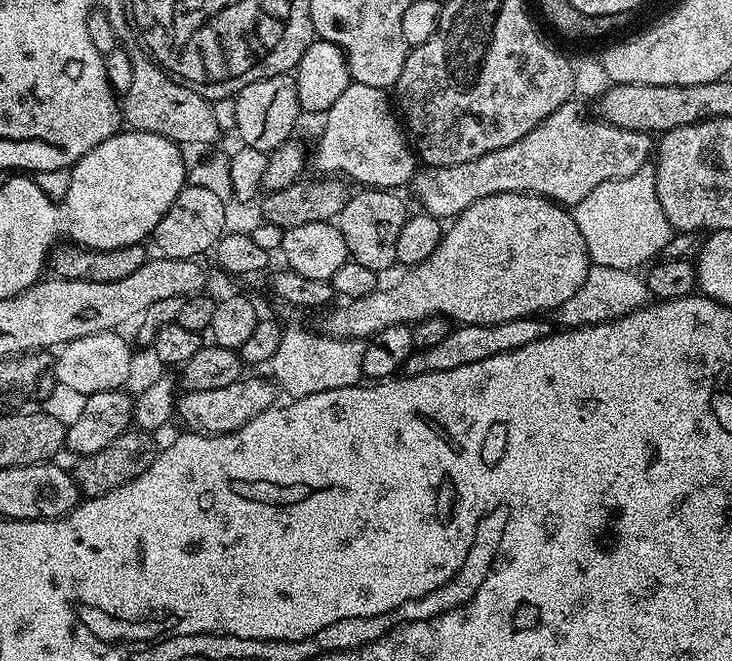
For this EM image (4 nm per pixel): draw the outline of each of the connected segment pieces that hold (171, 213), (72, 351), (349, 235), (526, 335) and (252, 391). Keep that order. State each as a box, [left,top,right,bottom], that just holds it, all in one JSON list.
[[151,183,228,260],[54,331,134,398],[335,188,410,274],[403,316,550,376],[175,376,278,436]]

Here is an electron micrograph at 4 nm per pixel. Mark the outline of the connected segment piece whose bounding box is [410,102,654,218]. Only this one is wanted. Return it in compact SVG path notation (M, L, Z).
M576 102L563 104L558 110L554 110L554 114L547 116L544 123L537 124L534 130L530 130L530 134L518 138L518 142L510 142L510 146L502 146L502 150L482 154L482 158L474 158L470 162L462 162L449 168L421 167L410 181L410 189L420 199L420 204L424 207L421 209L427 215L437 218L455 218L474 206L474 202L490 198L492 194L507 192L529 192L532 196L554 200L561 206L575 206L596 186L611 180L629 178L640 166L649 163L654 152L654 140L649 133L622 130L595 115L592 116L587 116Z

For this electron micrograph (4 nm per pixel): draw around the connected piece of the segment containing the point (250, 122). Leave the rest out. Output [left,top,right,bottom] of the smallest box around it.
[234,74,302,154]

